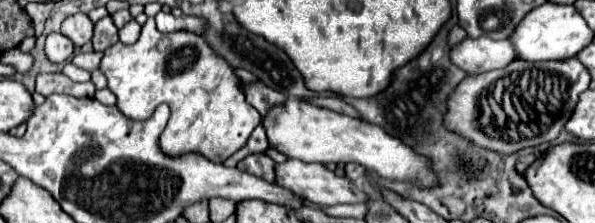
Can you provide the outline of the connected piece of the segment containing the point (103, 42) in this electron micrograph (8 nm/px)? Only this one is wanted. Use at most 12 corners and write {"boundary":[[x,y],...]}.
{"boundary":[[111,16],[95,24],[93,48],[107,50],[119,42]]}

